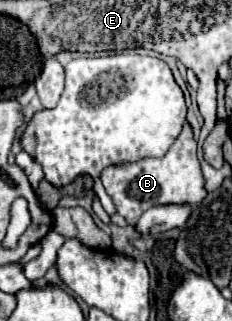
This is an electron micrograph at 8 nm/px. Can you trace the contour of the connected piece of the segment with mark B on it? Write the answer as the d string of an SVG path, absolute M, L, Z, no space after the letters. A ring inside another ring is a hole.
M184 124L182 134L170 146L166 156L162 158L144 158L136 164L122 164L122 166L108 166L102 172L102 184L108 196L114 200L116 210L120 216L126 218L130 226L134 226L144 214L144 210L162 204L190 204L196 206L206 198L204 190L204 176L200 170L200 162L196 156L196 140L188 124Z

